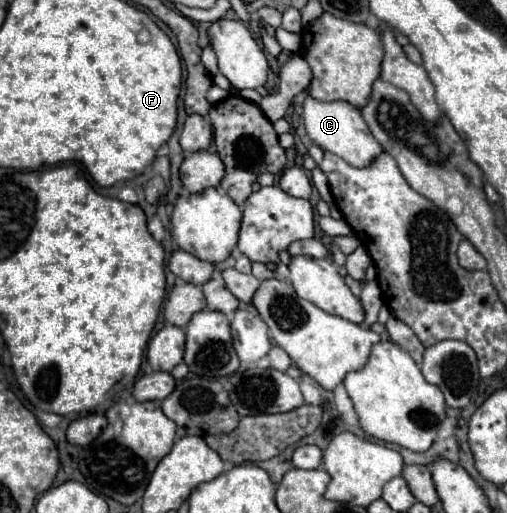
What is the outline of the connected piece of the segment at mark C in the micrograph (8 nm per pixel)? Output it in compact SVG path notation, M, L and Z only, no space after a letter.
M311 97L305 99L303 103L303 123L307 129L309 139L319 145L323 151L335 153L353 167L369 167L381 153L383 147L377 143L377 139L371 135L367 123L361 117L361 111L351 107L349 103L343 101L333 101L333 103L319 103Z

